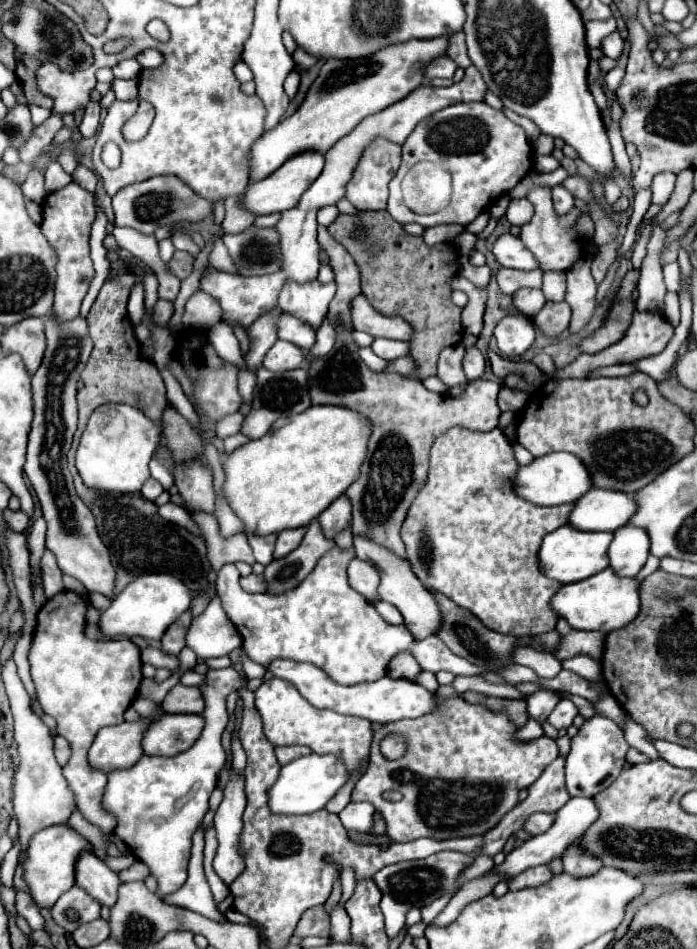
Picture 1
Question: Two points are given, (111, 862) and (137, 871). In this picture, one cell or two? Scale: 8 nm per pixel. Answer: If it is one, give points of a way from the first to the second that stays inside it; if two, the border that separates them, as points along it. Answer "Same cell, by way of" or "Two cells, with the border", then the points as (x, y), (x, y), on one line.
Two cells, with the border (118, 873), (122, 870), (126, 870), (126, 868), (130, 868), (130, 866), (132, 866), (132, 864), (134, 864), (134, 862), (136, 862), (137, 859)

